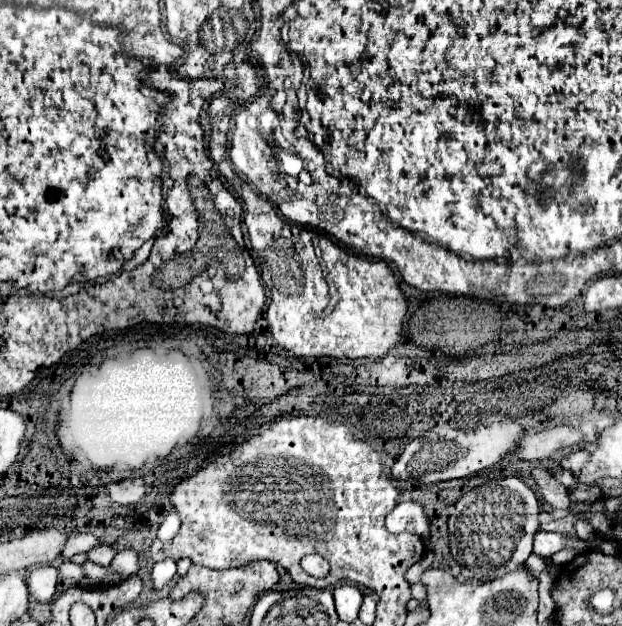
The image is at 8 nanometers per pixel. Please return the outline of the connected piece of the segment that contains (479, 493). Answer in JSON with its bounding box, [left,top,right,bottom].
[449,476,589,582]

